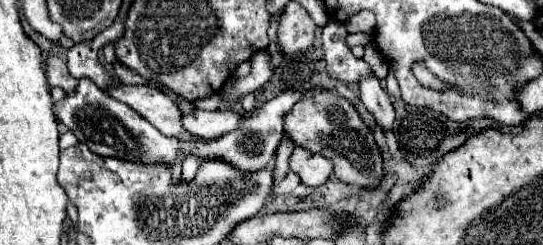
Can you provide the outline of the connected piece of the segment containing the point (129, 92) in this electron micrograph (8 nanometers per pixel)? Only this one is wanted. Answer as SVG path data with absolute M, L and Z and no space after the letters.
M117 85L107 91L113 99L129 105L167 137L183 137L181 111L159 89L149 85Z

